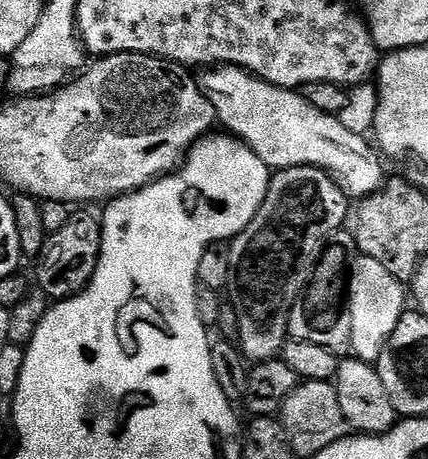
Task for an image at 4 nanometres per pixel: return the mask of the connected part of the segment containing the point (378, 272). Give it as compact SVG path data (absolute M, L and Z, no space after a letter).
M358 256L352 262L349 274L349 292L347 300L351 311L351 353L361 361L375 363L385 349L387 339L399 323L399 319L407 312L406 286L383 263L375 263L375 259Z

